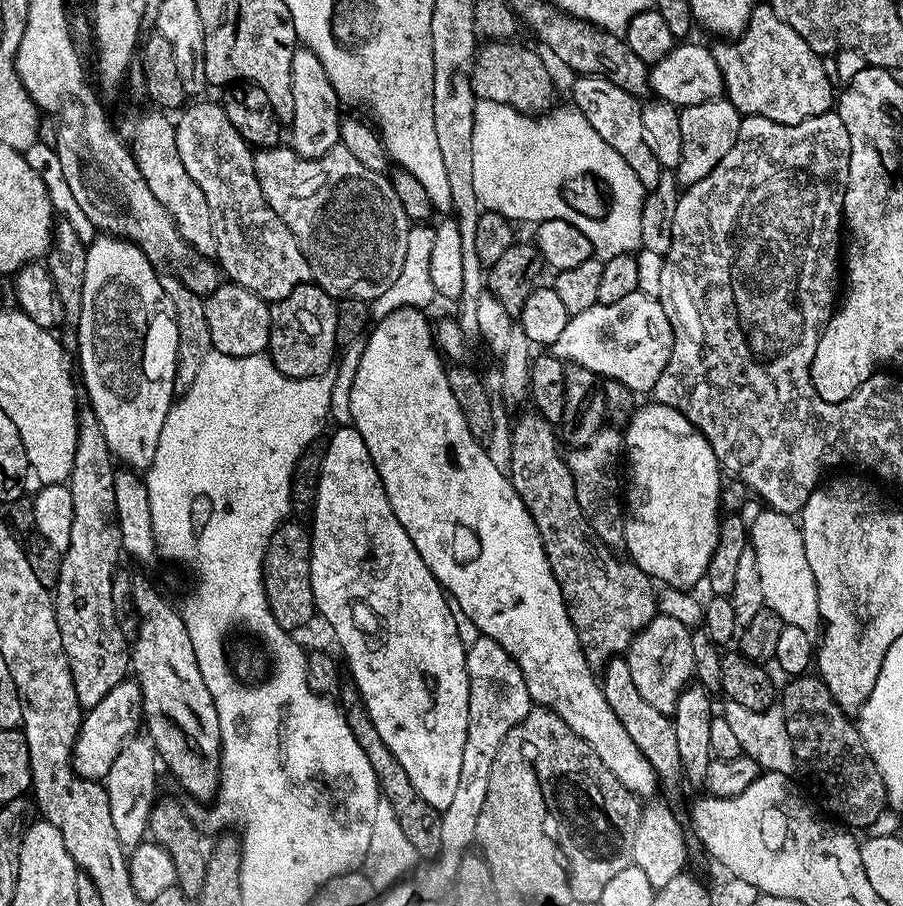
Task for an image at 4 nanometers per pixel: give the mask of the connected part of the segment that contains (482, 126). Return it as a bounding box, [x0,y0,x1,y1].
[474,99,646,258]

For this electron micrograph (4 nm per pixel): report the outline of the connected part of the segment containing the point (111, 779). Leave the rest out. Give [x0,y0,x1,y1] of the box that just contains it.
[103,734,158,850]

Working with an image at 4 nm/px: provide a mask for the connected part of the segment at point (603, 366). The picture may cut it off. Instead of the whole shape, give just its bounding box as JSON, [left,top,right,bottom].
[550,291,673,394]

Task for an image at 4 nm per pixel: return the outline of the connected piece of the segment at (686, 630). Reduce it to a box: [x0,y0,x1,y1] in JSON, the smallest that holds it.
[626,614,696,716]

